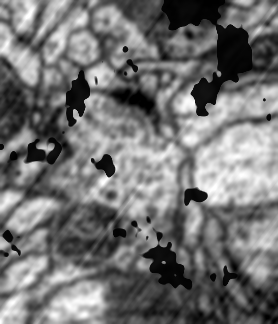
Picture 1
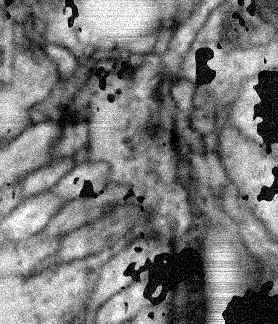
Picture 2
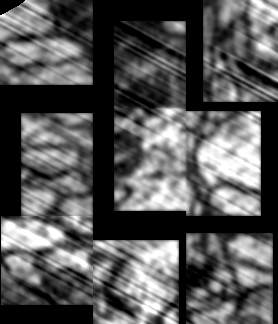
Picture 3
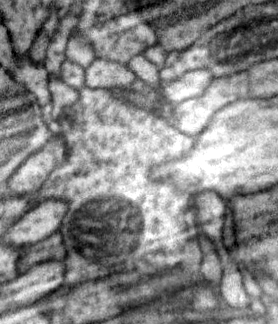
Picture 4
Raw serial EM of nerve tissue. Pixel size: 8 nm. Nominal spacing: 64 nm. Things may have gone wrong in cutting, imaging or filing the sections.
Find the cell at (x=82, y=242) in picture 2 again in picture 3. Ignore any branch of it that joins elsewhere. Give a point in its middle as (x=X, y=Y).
(x=53, y=160)

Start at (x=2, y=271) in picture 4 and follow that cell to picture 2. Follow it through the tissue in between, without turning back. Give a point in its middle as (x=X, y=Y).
(x=34, y=214)

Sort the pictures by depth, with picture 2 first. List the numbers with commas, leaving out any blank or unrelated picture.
2, 3, 1, 4

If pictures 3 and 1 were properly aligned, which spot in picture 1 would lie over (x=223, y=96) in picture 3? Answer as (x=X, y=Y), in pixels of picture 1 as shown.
(x=215, y=234)

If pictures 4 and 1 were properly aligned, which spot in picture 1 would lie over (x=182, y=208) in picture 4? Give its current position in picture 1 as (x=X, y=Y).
(x=163, y=222)

